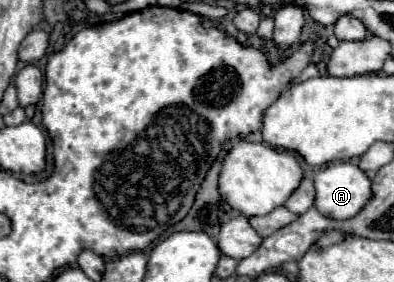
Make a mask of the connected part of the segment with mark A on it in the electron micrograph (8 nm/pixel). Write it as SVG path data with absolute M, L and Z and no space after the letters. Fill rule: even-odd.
M331 163L315 173L315 209L329 219L351 219L371 199L371 181L351 163Z

